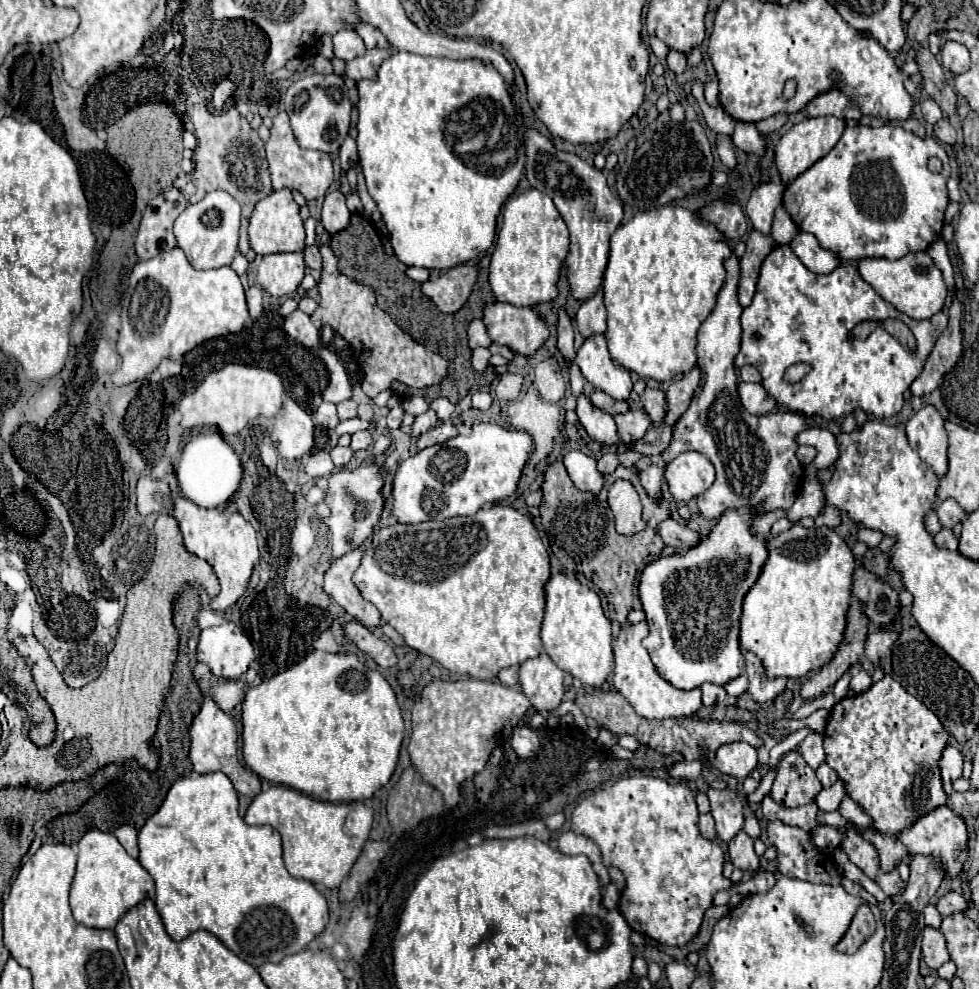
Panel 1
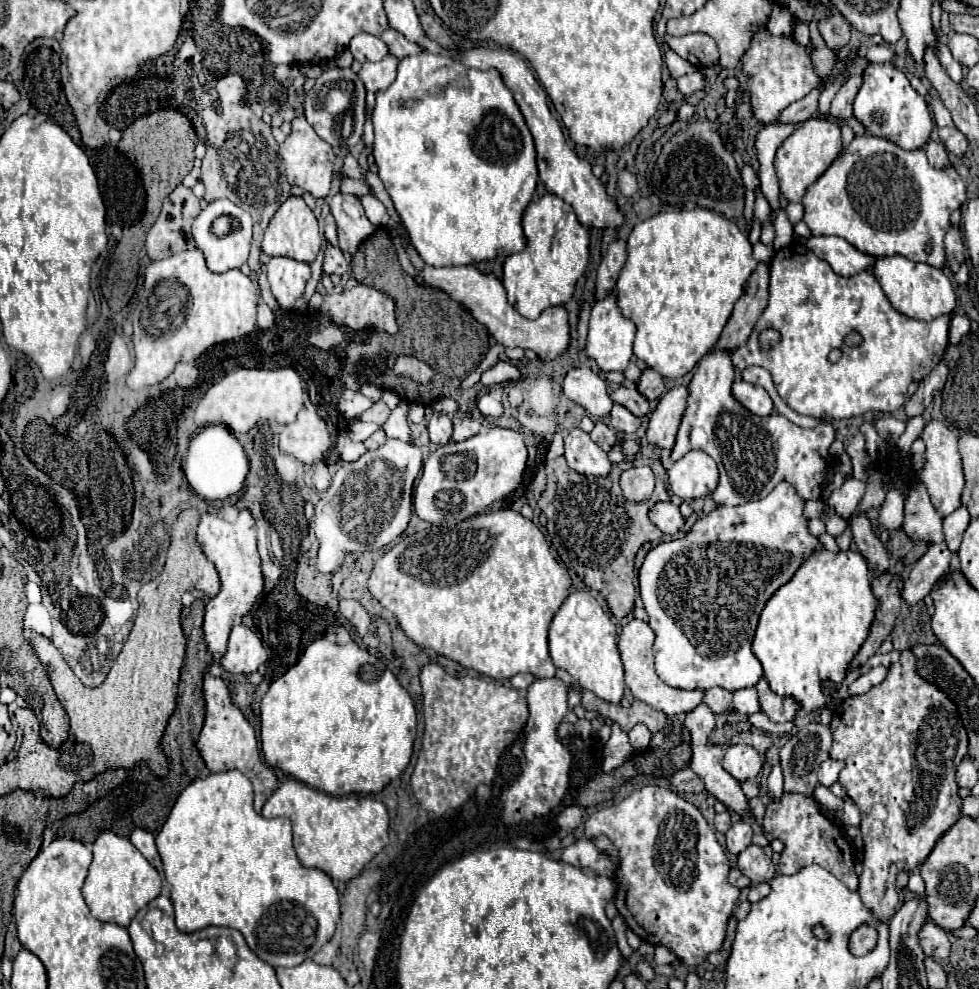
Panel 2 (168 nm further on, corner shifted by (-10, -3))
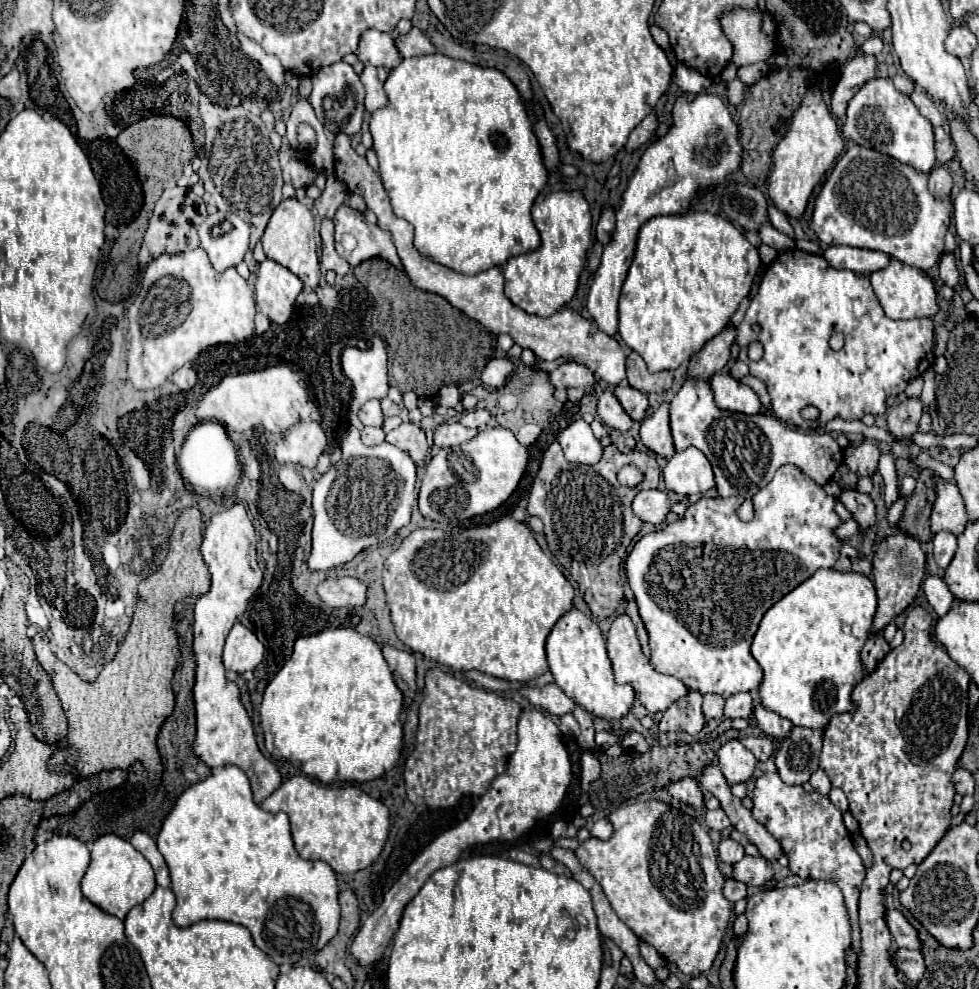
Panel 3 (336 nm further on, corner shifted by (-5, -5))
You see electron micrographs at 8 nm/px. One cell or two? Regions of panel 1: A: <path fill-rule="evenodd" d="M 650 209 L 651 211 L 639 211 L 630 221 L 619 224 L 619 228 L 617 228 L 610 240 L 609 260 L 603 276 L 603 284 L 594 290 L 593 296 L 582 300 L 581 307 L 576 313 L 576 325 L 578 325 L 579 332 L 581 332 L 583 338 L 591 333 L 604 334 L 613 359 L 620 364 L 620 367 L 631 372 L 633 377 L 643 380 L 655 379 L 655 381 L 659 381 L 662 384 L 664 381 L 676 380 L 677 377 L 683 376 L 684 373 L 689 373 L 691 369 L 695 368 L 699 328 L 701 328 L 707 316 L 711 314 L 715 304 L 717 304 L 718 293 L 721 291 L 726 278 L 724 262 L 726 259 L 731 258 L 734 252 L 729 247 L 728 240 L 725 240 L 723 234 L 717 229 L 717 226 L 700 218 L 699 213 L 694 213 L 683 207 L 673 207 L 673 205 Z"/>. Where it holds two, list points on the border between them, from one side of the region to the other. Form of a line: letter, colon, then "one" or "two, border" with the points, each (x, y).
A: two, border (602, 286), (606, 323), (606, 331), (603, 333)

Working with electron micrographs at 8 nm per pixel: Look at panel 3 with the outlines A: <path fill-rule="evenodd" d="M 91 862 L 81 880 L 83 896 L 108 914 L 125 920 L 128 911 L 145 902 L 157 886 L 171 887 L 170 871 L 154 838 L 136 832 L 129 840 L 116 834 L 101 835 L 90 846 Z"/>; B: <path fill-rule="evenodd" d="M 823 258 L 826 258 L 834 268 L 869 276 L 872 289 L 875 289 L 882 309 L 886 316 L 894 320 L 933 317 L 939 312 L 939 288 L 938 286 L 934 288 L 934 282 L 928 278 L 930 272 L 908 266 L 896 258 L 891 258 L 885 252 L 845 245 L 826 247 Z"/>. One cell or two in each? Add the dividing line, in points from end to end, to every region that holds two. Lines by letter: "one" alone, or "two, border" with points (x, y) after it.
A: two, border (129, 840), (150, 864), (157, 885)
B: two, border (891, 258), (887, 266), (868, 275)

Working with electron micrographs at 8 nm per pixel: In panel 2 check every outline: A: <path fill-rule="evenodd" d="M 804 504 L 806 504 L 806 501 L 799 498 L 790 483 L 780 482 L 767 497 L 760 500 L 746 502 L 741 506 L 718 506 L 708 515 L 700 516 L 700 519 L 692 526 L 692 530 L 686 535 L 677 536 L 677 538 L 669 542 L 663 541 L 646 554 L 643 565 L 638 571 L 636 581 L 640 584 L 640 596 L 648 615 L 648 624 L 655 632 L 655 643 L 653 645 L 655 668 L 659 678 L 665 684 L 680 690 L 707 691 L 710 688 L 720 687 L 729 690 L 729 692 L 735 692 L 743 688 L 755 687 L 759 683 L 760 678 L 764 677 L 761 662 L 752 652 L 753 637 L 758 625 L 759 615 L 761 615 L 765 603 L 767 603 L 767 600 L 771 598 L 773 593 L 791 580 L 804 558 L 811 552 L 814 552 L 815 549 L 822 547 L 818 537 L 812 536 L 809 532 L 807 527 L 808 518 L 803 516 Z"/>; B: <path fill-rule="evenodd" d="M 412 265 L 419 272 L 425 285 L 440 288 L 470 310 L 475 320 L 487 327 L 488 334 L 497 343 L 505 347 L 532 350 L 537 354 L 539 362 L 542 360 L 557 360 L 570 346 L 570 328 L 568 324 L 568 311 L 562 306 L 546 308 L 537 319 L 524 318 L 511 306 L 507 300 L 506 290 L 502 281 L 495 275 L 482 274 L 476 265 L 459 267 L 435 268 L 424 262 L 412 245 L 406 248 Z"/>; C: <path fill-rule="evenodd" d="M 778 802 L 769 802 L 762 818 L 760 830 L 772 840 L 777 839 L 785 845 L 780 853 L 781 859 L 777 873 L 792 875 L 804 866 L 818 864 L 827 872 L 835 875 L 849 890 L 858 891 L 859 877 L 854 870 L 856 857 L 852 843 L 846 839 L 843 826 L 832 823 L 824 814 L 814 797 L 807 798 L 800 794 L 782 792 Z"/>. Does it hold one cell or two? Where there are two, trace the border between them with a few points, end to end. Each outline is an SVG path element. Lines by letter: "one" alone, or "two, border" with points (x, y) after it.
A: one
B: one
C: one

